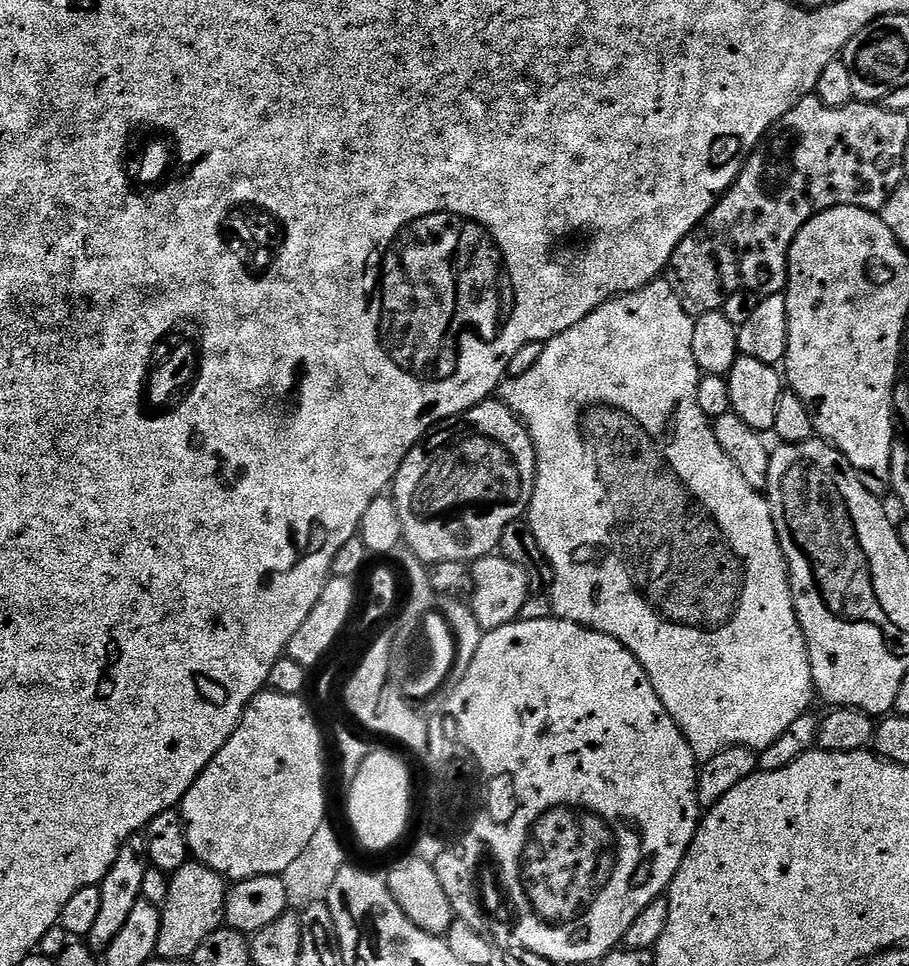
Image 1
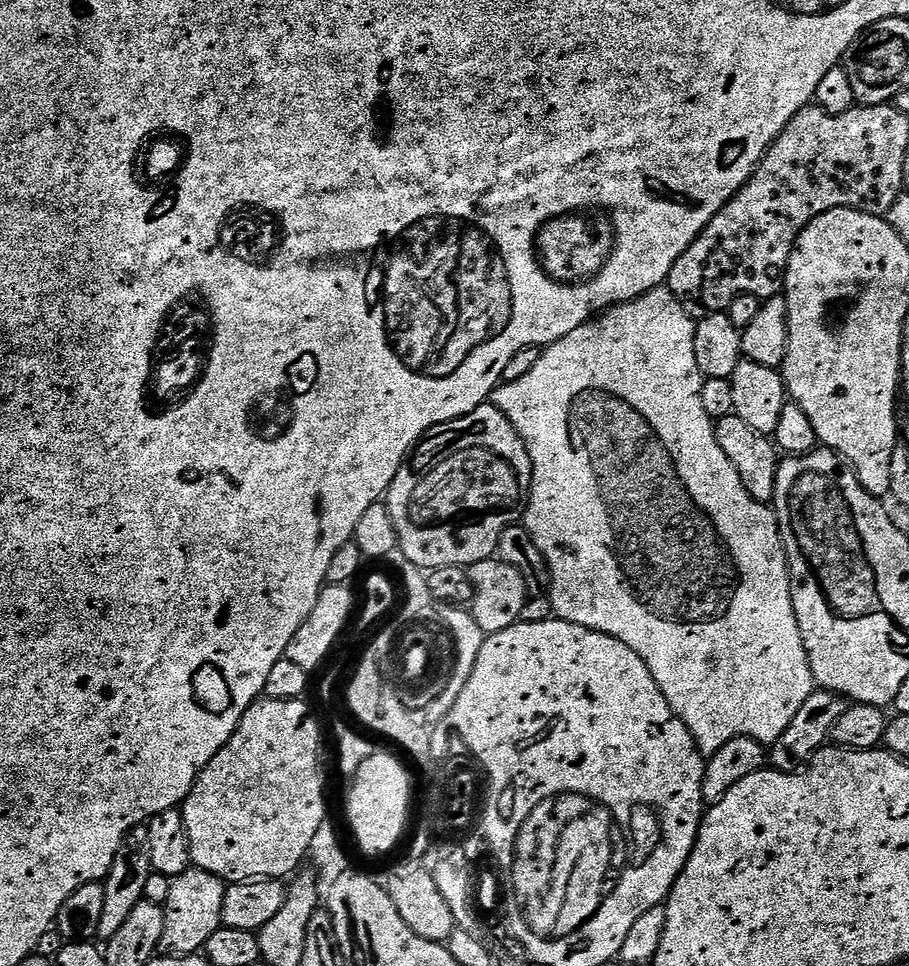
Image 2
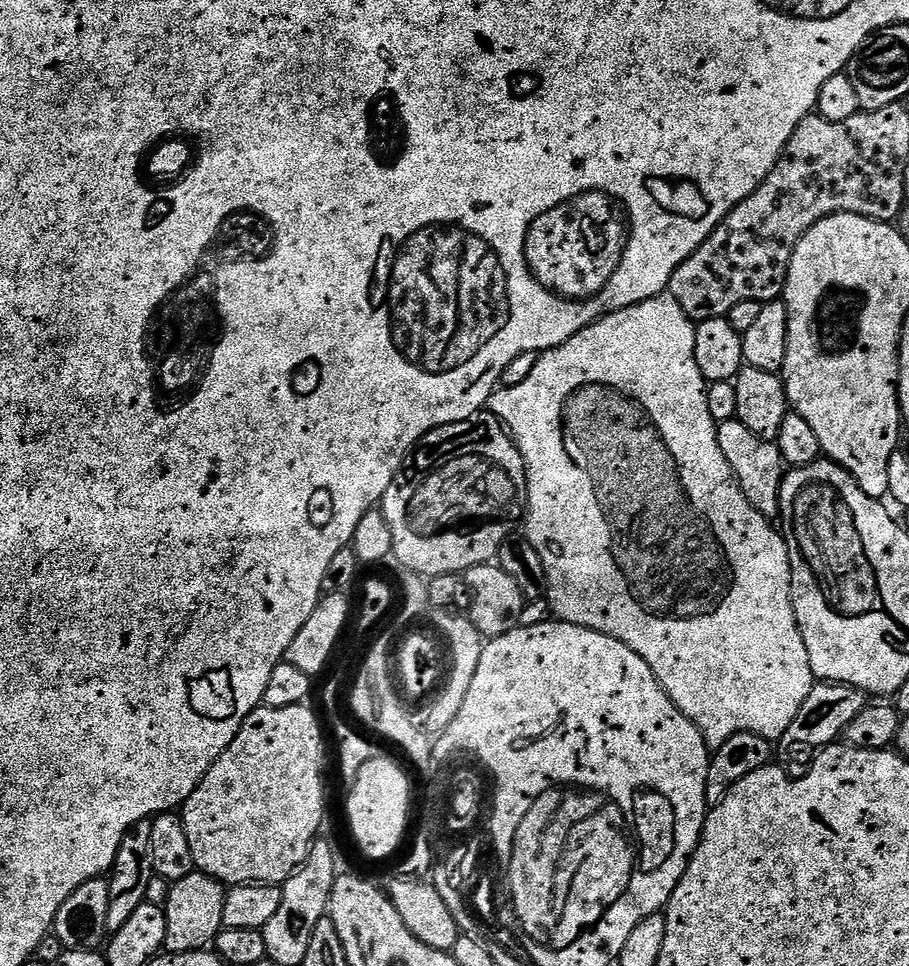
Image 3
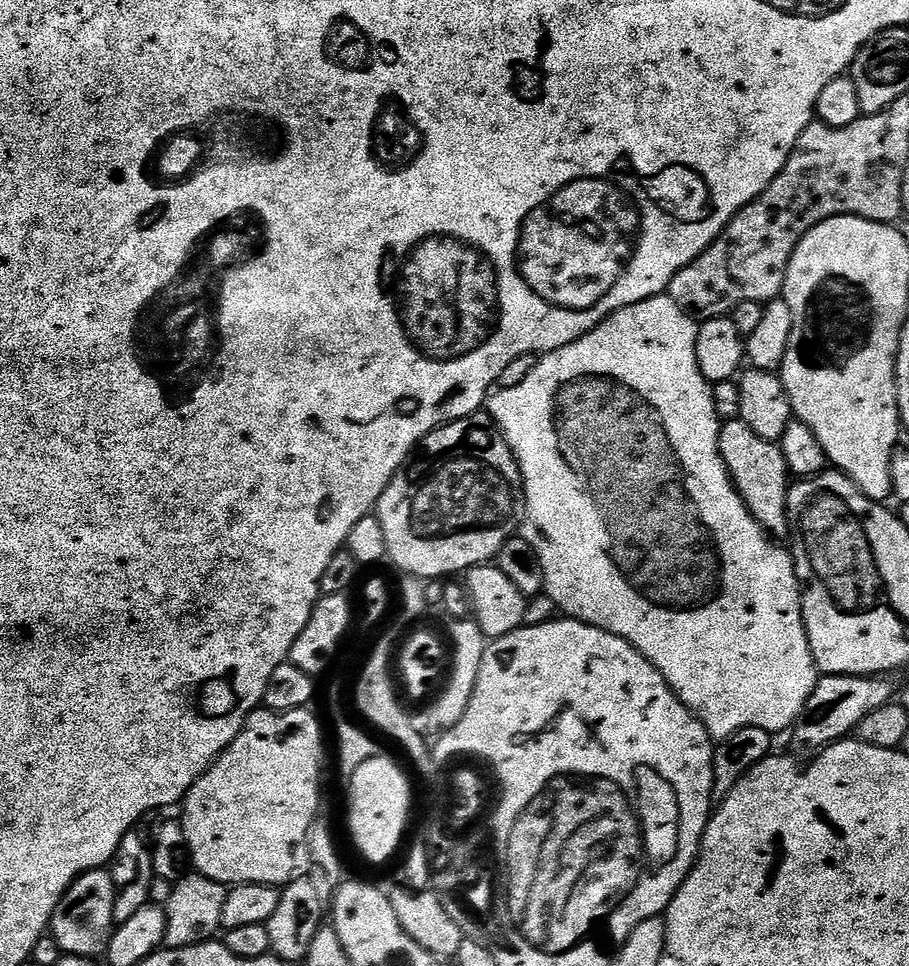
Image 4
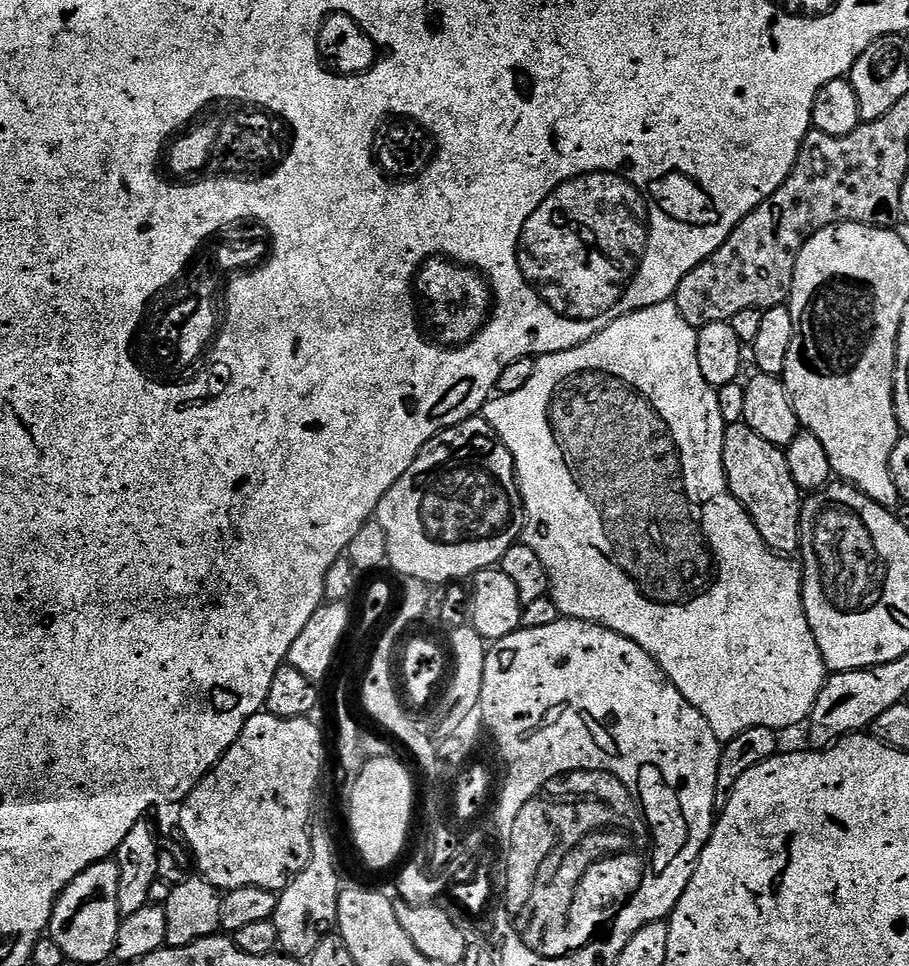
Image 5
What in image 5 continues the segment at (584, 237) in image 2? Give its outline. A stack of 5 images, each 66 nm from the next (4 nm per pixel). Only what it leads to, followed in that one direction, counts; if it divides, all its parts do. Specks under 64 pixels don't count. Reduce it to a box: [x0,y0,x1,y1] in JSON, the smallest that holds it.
[518,172,648,320]

